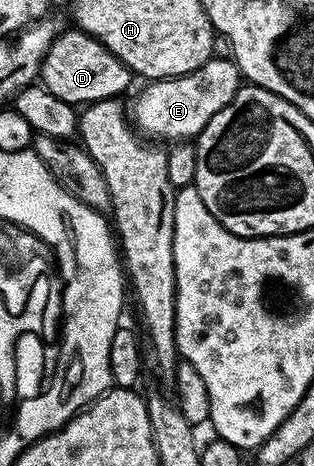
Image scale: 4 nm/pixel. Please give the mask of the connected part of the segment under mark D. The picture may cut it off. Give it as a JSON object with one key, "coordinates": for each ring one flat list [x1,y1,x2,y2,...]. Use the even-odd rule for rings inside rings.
{"coordinates":[[76,26,59,31,57,38,48,46,48,54,44,54,40,82,56,98,64,98,64,102,75,106,95,104,101,100,112,100,121,97,122,91,132,81,130,69,108,50,108,46,101,44,88,33,80,31]]}

